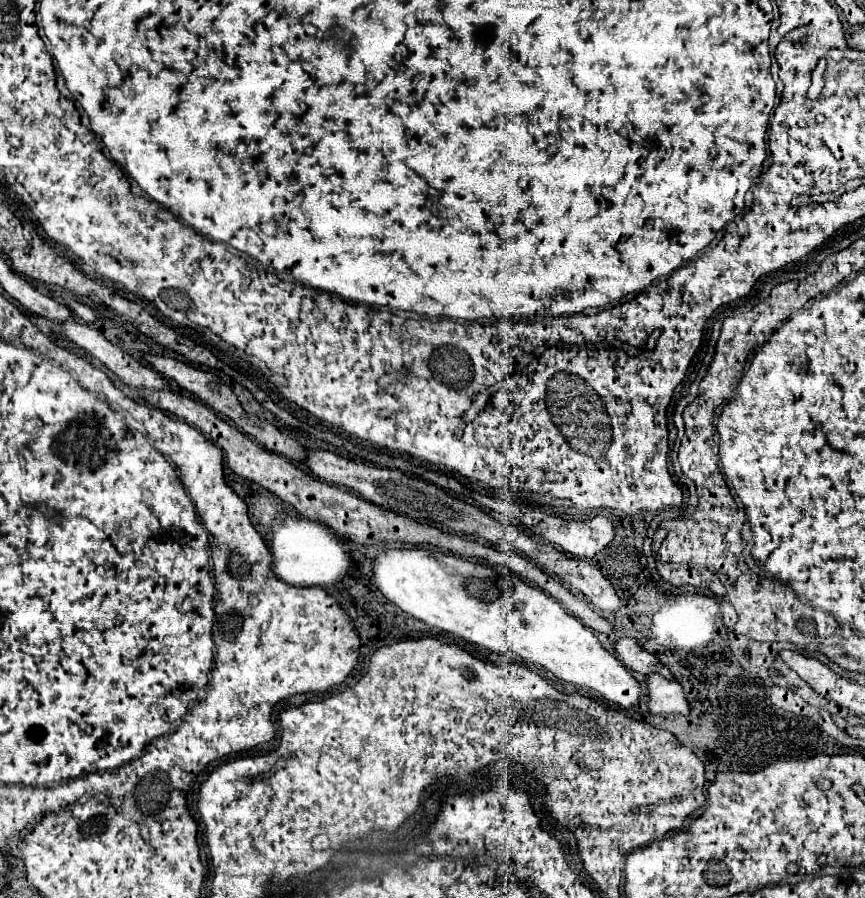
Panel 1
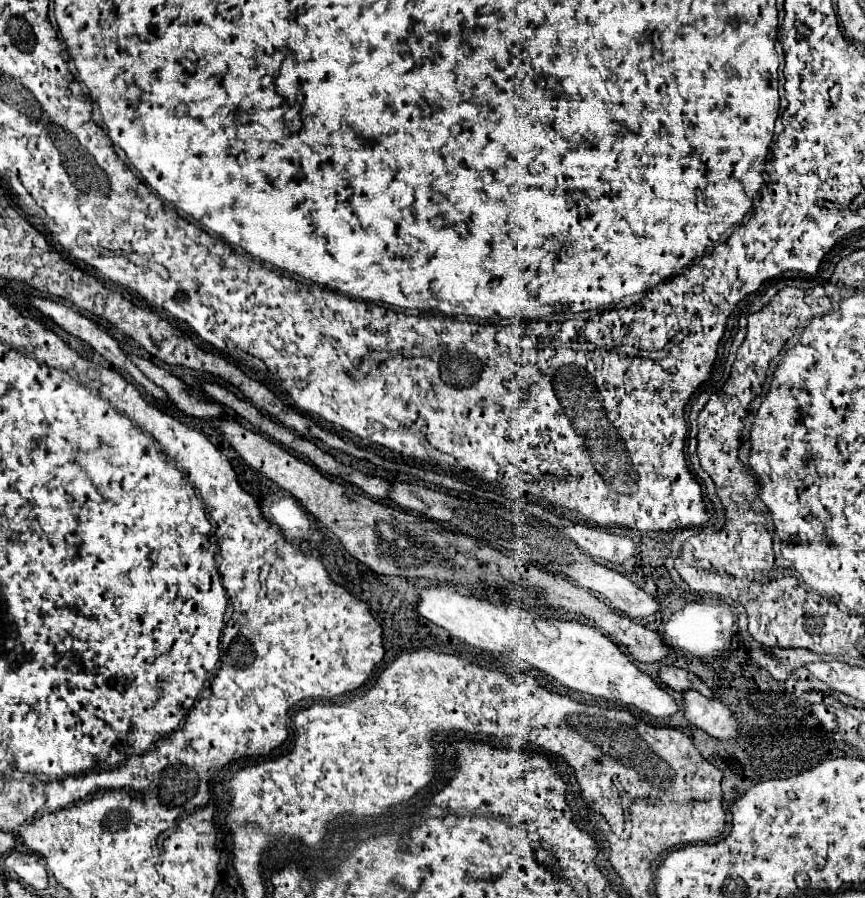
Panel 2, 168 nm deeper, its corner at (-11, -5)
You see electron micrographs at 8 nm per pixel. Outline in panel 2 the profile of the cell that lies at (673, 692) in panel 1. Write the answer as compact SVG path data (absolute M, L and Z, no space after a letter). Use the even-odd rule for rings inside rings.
M685 691L685 719L707 731L711 737L721 739L721 741L733 741L739 739L739 729L741 725L737 723L735 715L729 711L727 705L723 705L717 699L707 699L697 691Z

